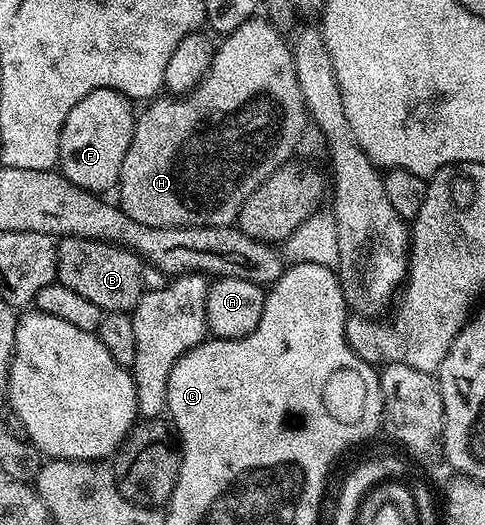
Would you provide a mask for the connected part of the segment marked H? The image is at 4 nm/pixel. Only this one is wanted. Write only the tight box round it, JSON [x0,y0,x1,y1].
[117,16,309,226]

